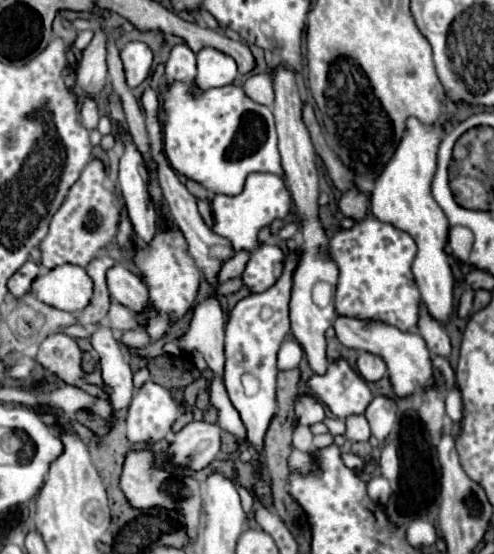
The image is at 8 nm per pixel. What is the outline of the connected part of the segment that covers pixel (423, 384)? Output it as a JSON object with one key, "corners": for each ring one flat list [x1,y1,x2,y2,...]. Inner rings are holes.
{"corners":[[338,316,334,322,336,338,354,350,366,350,374,356,384,358,388,366,388,376,390,384,394,388,394,394,398,398,414,396,416,392,424,392,426,388,434,386,434,368,432,368,432,356,426,346,426,340,420,334,412,332,402,332,390,324,384,322,364,322,356,318,342,318]]}

